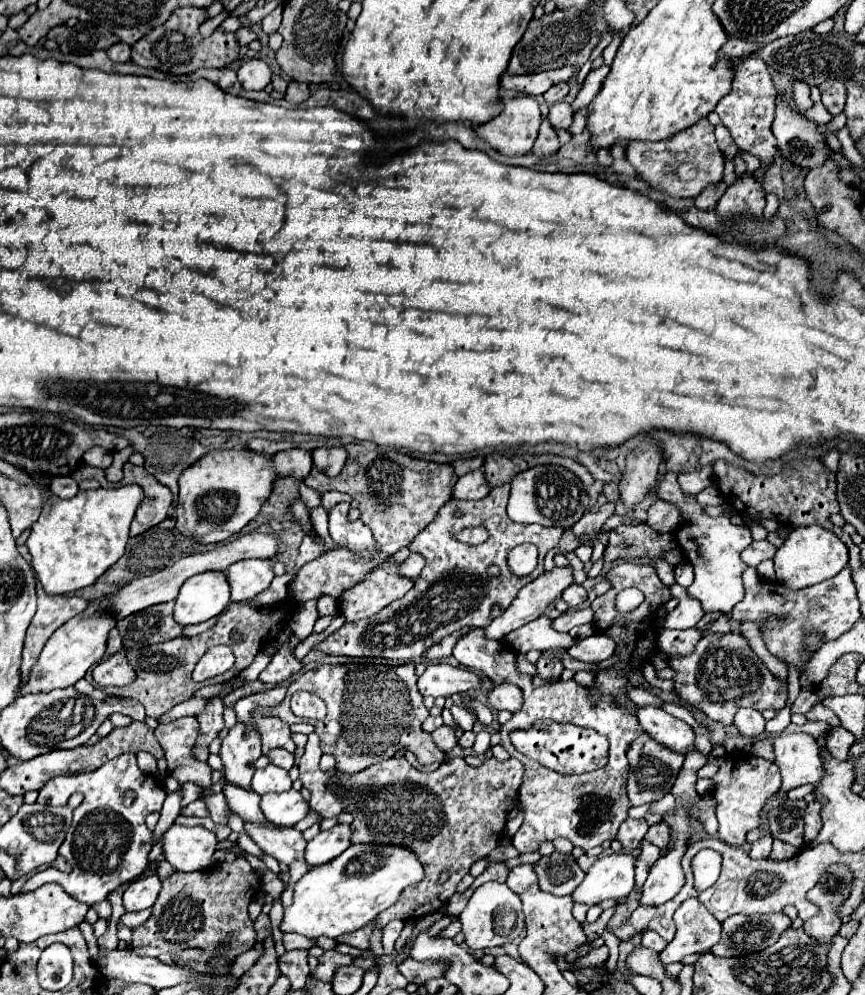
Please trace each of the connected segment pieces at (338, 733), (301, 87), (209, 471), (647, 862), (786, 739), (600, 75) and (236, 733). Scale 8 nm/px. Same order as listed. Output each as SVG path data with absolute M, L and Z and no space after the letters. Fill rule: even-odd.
M349 663L349 665L319 665L307 673L303 673L299 679L295 679L287 687L287 697L281 705L277 705L271 715L279 717L285 723L297 723L299 717L293 715L289 701L295 691L311 691L319 695L327 705L327 717L321 721L311 721L315 727L315 733L321 737L321 751L329 753L337 759L337 771L343 773L359 773L369 765L375 765L383 759L393 757L399 749L415 753L421 765L429 763L445 763L447 755L439 751L431 739L429 733L421 729L421 723L429 717L429 711L423 705L423 697L417 691L417 675L415 675L415 663L403 663L403 665L375 665L375 663Z
M289 83L289 87L287 87L287 93L285 93L285 101L289 101L289 103L295 103L295 105L299 105L299 103L303 103L303 101L307 101L309 99L309 85L305 85L305 83Z
M229 449L229 451L209 451L205 457L201 457L195 465L187 467L181 477L179 477L179 503L177 503L177 511L175 511L175 527L181 531L181 535L195 539L201 545L217 545L225 539L229 539L231 535L239 533L251 519L257 517L261 505L265 503L265 499L269 497L271 489L273 489L273 481L279 475L291 475L295 479L305 479L309 475L313 467L313 459L311 459L311 451L305 449L289 449L289 451L281 451L275 455L275 459L267 459L261 453L249 451L249 449Z
M643 843L643 847L641 847L641 853L639 853L639 857L637 857L637 867L635 867L635 881L639 883L639 885L643 885L643 881L647 879L647 873L649 873L649 867L659 859L659 855L661 855L661 851L653 845L653 843Z
M761 733L761 735L755 735L755 737L751 737L751 739L753 739L753 743L757 743L757 741L761 741L761 739L769 739L769 741L771 741L771 745L773 745L773 749L775 749L775 763L779 765L781 777L783 777L783 783L781 783L781 789L777 791L777 795L773 795L773 797L765 803L765 807L761 809L759 829L763 831L763 837L761 837L759 841L755 841L755 843L751 845L751 851L749 851L751 857L763 859L763 857L769 857L769 853L771 853L771 843L773 843L773 837L769 835L769 819L767 819L769 811L773 811L775 807L781 807L781 805L785 803L787 793L789 793L791 789L801 787L801 785L805 785L805 783L817 783L817 781L821 779L821 775L823 775L821 759L819 759L819 749L821 749L821 745L819 745L811 735L807 735L807 733L795 733L795 735L767 735L767 733Z
M603 65L603 67L595 69L595 71L591 71L591 73L587 75L587 79L585 79L583 87L579 89L577 97L575 97L575 99L573 99L573 103L571 103L571 107L573 107L573 111L575 111L575 113L577 113L579 109L587 107L587 105L593 101L593 97L599 93L599 89L601 89L601 81L607 77L607 73L609 73L609 67L607 67L607 65Z
M235 723L227 737L221 741L219 757L225 765L225 777L243 787L251 789L251 777L255 773L253 763L263 755L261 751L261 737L259 731L253 725Z

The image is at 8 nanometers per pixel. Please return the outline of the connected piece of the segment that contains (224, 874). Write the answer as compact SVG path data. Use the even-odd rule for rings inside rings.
M237 857L233 863L219 863L205 869L205 871L195 871L195 873L173 873L163 881L163 889L153 905L153 915L141 925L133 927L133 951L141 957L157 957L161 953L173 955L173 963L177 963L177 953L183 949L201 949L201 973L211 973L211 975L227 975L231 971L231 965L235 959L249 951L255 945L255 931L253 931L253 921L247 915L247 907L251 901L251 895L257 895L261 889L261 881L257 873L251 869L247 859ZM213 959L225 959L225 967L211 967Z

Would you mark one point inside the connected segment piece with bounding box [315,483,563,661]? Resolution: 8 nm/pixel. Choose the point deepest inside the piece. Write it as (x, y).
(454, 589)

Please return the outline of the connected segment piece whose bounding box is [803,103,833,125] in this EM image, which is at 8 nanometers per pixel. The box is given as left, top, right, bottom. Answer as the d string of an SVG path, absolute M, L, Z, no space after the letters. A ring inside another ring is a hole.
M815 103L809 111L805 111L803 113L805 117L809 117L811 121L815 121L815 123L819 123L819 125L823 125L823 123L829 123L833 117L829 115L829 111L825 109L825 105L823 103Z

